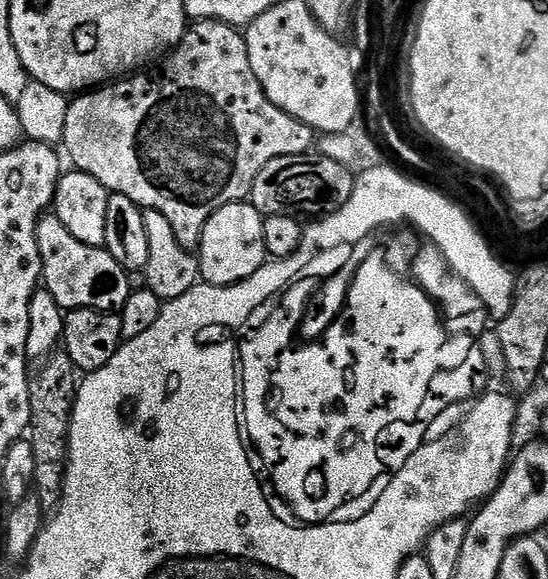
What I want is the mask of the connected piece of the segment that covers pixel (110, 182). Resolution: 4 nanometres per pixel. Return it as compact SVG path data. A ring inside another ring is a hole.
M197 20L184 33L183 40L171 49L170 55L163 61L165 64L157 72L152 72L149 76L132 74L127 78L117 79L107 86L85 91L77 95L66 110L62 148L66 156L68 151L68 156L72 159L71 167L77 172L85 172L98 178L98 182L102 182L102 186L108 189L109 193L122 194L142 209L158 210L158 214L163 214L170 222L170 226L174 226L174 234L178 234L178 242L182 242L184 249L190 253L195 253L199 249L206 222L210 222L215 212L222 210L222 206L244 202L251 197L254 178L262 174L262 166L266 166L266 162L274 162L274 158L302 156L311 153L314 148L312 128L298 122L298 118L286 114L286 110L278 110L278 106L274 106L274 102L266 98L262 90L262 82L258 82L254 69L250 66L250 54L246 50L244 32L236 28L239 27L233 26L227 20Z

